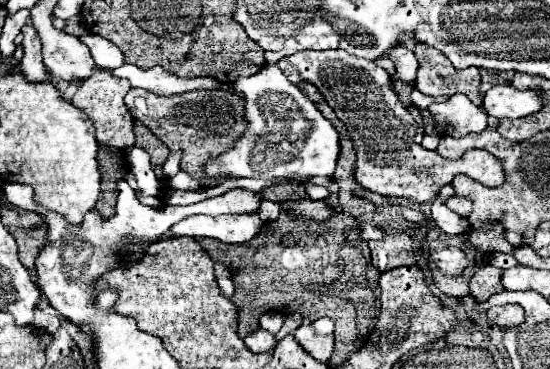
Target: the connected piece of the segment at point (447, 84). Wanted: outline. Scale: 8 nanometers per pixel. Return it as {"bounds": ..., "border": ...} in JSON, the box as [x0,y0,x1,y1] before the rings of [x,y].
{"bounds":[414,43,480,105],"border":[[[416,43],[414,55],[420,63],[416,87],[431,97],[464,93],[472,103],[480,105],[480,71],[476,67],[456,69],[444,53],[426,43]]]}

